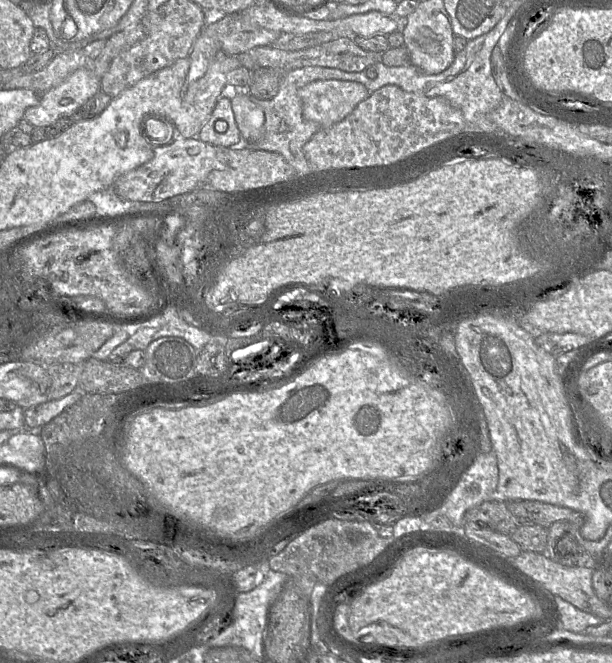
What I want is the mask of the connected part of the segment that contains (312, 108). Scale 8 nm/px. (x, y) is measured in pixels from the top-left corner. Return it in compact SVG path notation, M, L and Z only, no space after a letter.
M333 79L315 80L298 90L303 117L306 120L318 123L321 128L331 127L335 123L343 120L368 95L368 90L360 83Z

